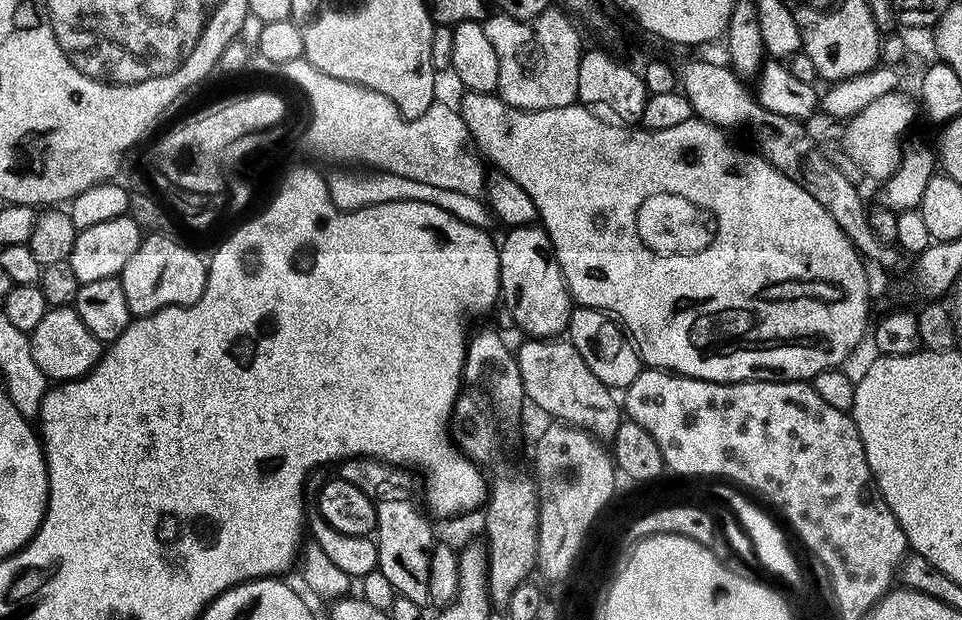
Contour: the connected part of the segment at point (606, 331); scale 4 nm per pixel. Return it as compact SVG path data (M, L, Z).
M573 307L568 319L566 338L574 346L574 350L582 354L582 362L590 366L594 378L601 380L608 388L626 389L642 371L642 361L635 343L627 331L609 313L600 308Z

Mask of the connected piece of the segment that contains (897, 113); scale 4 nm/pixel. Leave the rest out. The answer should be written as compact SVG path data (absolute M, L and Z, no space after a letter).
M897 90L890 94L882 94L882 98L870 102L866 110L862 110L847 121L848 138L854 154L870 175L890 178L896 172L902 157L900 143L903 142L904 135L911 130L912 123L916 120L916 112L918 116L918 108L914 100L913 104L904 90Z

